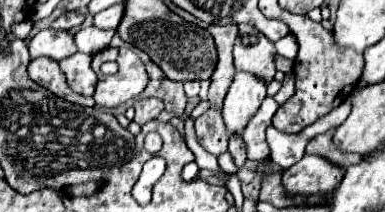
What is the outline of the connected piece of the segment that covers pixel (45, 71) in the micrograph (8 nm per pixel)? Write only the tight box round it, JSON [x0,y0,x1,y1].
[27,57,93,107]

